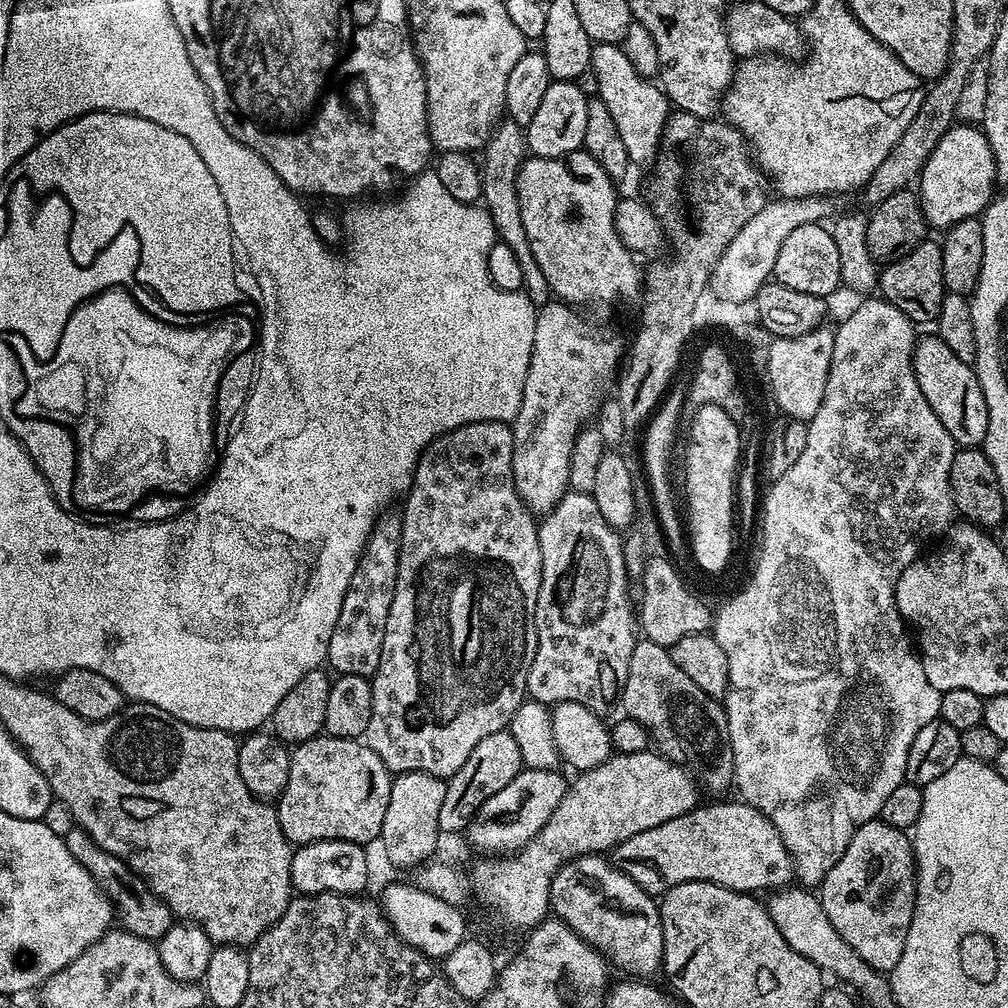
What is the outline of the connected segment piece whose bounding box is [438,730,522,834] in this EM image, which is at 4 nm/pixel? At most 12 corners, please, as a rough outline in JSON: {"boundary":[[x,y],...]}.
{"boundary":[[511,731],[489,734],[448,780],[441,833],[473,814],[522,770]]}

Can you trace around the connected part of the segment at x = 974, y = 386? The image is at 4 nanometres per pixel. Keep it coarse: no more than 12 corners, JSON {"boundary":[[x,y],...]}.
{"boundary":[[939,335],[912,350],[918,386],[960,448],[988,411],[976,369]]}

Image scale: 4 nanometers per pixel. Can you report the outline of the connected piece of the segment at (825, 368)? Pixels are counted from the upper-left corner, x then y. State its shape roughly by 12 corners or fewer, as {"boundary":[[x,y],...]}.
{"boundary":[[835,331],[771,341],[780,404],[810,421],[822,406]]}

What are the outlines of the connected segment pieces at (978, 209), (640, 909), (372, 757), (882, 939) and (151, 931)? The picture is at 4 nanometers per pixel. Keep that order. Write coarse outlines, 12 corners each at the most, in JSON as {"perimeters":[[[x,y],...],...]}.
{"perimeters":[[[971,123],[942,135],[918,179],[939,230],[994,199],[990,142]],[[611,859],[563,864],[550,908],[629,977],[661,971],[657,901]],[[359,739],[290,752],[288,843],[371,845],[393,773]],[[879,818],[818,895],[862,962],[890,974],[916,905],[909,833]],[[86,830],[63,833],[66,850],[108,897],[119,927],[160,941],[170,906]]]}

